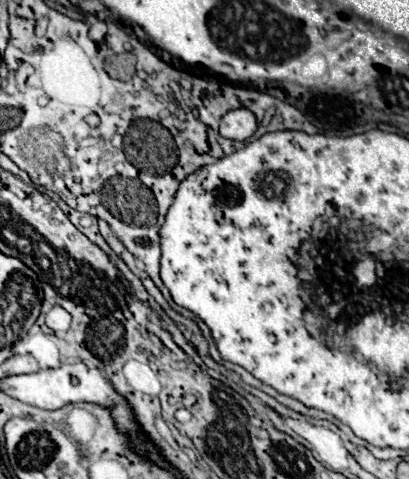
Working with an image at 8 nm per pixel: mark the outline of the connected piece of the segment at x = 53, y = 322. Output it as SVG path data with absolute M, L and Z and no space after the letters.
M58 305L52 307L52 309L46 313L46 325L48 325L52 331L56 331L56 333L68 331L70 321L72 321L72 315L68 315L68 311L62 309L62 307L58 307Z

